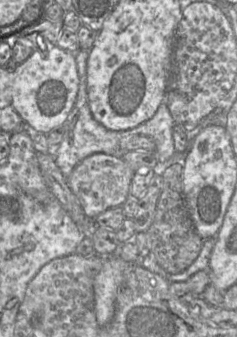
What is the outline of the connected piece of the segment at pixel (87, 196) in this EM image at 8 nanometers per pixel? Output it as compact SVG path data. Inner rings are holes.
M93 153L74 167L67 182L88 219L94 219L109 208L122 206L130 195L133 174L134 171L121 158L121 155Z

